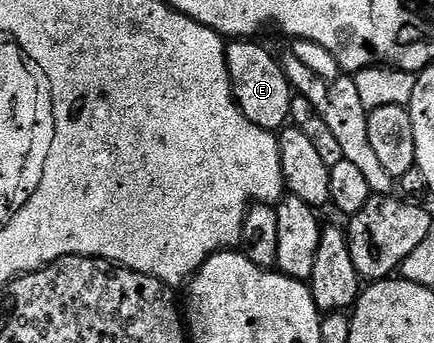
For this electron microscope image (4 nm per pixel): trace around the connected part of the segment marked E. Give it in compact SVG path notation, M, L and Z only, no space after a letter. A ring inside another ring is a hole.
M235 39L227 45L229 83L239 110L257 127L279 131L290 122L293 90L286 68L255 39Z

